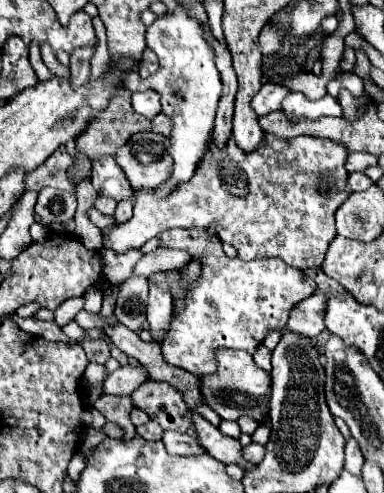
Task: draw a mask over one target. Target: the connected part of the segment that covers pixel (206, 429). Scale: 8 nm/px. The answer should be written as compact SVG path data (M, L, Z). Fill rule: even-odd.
M192 411L192 425L194 425L198 441L200 441L200 445L204 445L206 453L210 453L212 457L216 457L224 465L238 463L238 465L242 465L242 469L250 469L252 467L250 463L242 461L242 449L240 449L238 439L222 435L218 427L214 427L212 423L208 423L196 411Z

